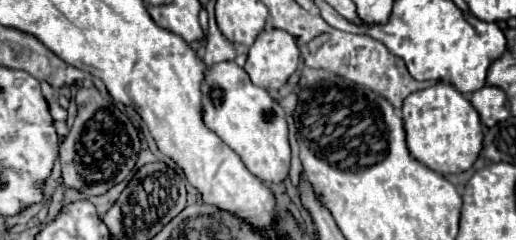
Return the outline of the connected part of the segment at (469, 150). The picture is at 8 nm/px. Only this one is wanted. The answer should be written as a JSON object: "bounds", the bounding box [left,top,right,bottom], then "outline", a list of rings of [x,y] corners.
{"bounds":[404,83,482,175],"outline":[[[436,83],[404,99],[406,143],[414,159],[440,175],[468,171],[482,149],[482,123],[472,103],[448,83]]]}

